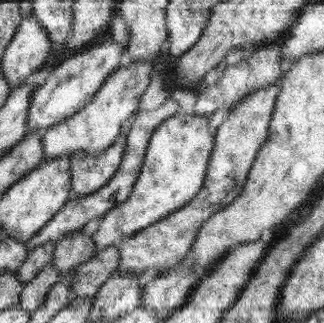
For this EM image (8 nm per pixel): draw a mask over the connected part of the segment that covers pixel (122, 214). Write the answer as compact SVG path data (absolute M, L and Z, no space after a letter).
M193 113L169 117L157 127L130 196L105 213L97 231L91 236L96 242L96 251L112 244L119 245L123 238L163 220L200 192L215 145L215 136L208 122L209 118Z

